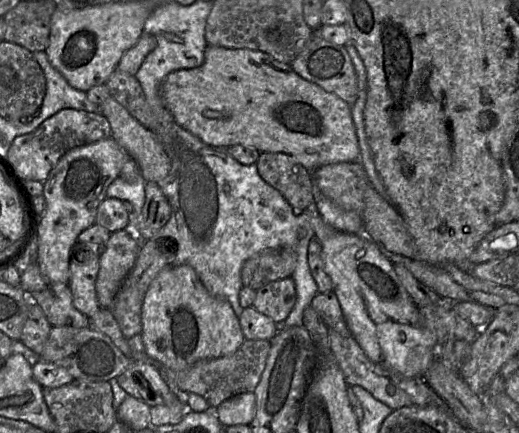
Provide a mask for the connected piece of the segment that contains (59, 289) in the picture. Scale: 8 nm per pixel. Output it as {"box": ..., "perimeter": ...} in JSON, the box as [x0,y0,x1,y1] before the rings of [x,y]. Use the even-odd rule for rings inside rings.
{"box":[29,284,89,328],"perimeter":[[[53,284],[29,296],[38,304],[52,327],[72,326],[85,328],[89,318],[78,311],[72,303],[69,284]]]}

